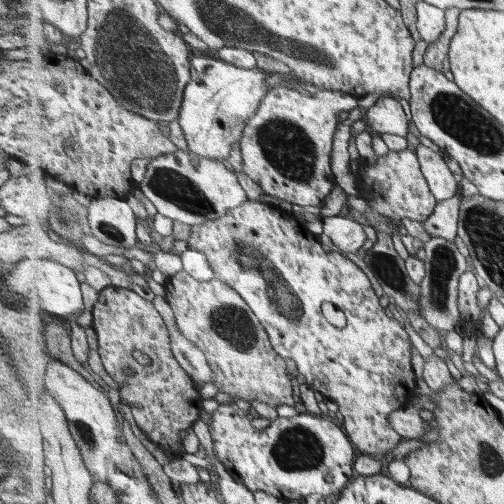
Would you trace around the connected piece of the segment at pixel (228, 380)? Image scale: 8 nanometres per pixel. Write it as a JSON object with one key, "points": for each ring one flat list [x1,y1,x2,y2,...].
{"points":[[185,270,169,277,164,287,167,292,165,297,175,312,173,319,179,332,195,343,195,346,207,356,209,366,216,374,213,385,217,387,219,392,227,394,233,400,240,399,249,403,252,403,253,400,259,400,259,402,265,402,273,407,295,406,293,378,289,374,290,372,287,372,285,358,276,352,264,325,261,324,259,317,241,296,241,293,237,292,236,288,219,278,210,281,197,279]]}

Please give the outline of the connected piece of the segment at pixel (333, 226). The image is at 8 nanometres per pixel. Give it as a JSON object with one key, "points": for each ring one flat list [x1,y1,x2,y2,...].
{"points":[[338,214,321,219,321,223,320,230,331,238,333,244,341,251,356,254,363,248,363,244,367,242,365,228,356,220,351,220]]}

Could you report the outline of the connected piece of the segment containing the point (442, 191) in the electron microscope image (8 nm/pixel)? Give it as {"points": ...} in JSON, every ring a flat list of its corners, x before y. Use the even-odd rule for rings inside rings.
{"points":[[421,144,415,147,415,152,420,158,422,171,433,196,436,196,438,201,449,200,460,194,459,178,449,170,445,155,439,156,435,150]]}

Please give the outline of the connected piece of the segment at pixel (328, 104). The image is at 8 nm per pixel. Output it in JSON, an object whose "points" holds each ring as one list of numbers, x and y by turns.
{"points":[[285,85,273,87,261,103,260,110,247,122,244,138,240,142,245,174,257,183,265,194,286,200,299,206,317,206,323,208,327,196,337,186,337,180,331,170,333,138,337,132,337,114,359,106,357,97,343,91,318,89,313,95,301,94,298,88,286,88]]}

